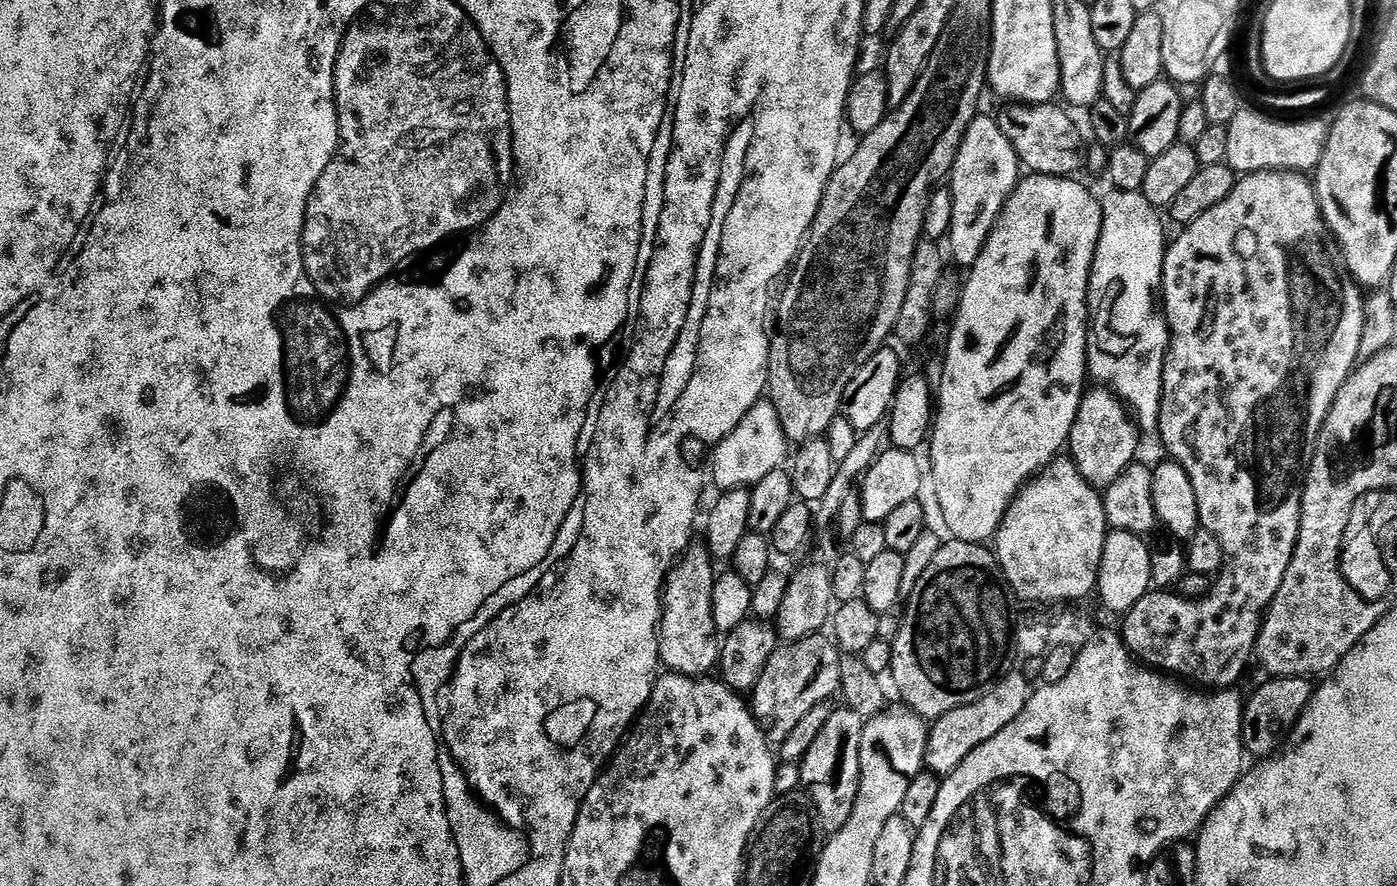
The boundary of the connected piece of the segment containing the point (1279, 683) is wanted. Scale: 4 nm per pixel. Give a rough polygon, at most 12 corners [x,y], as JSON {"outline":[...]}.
{"outline":[[1303,676],[1265,679],[1244,700],[1249,757],[1281,747],[1314,691]]}

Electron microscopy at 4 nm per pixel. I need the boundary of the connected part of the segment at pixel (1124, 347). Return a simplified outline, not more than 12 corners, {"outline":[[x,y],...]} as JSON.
{"outline":[[1143,192],[1102,200],[1088,371],[1160,411],[1166,251]]}

